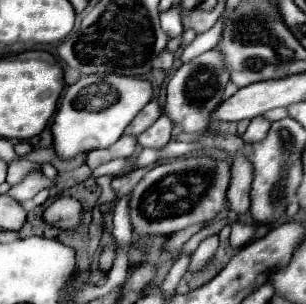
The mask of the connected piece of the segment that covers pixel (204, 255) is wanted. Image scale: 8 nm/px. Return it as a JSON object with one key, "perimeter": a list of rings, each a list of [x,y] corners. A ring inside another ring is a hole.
{"perimeter":[[[211,235],[211,237],[203,239],[201,245],[197,247],[197,251],[191,255],[189,271],[191,271],[191,273],[203,271],[203,269],[213,261],[215,251],[217,251],[217,245],[219,245],[219,237],[217,237],[217,235]]]}

